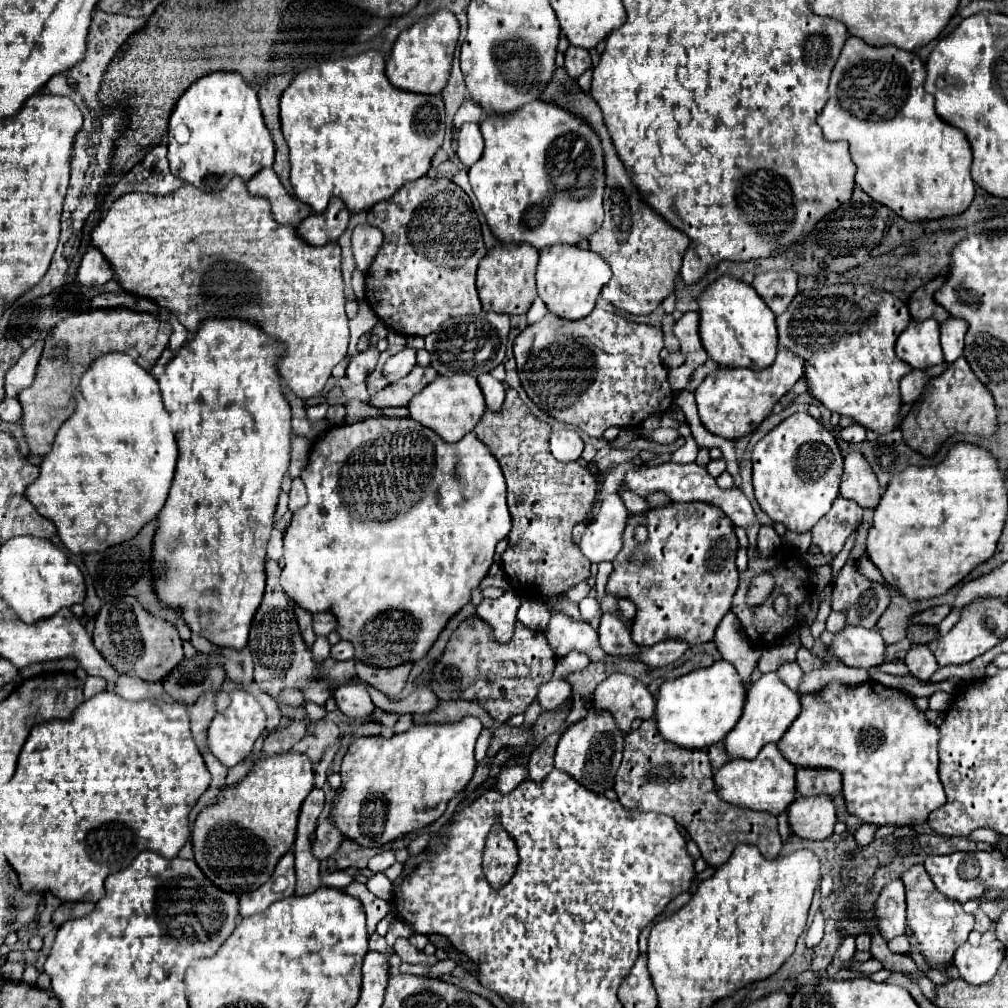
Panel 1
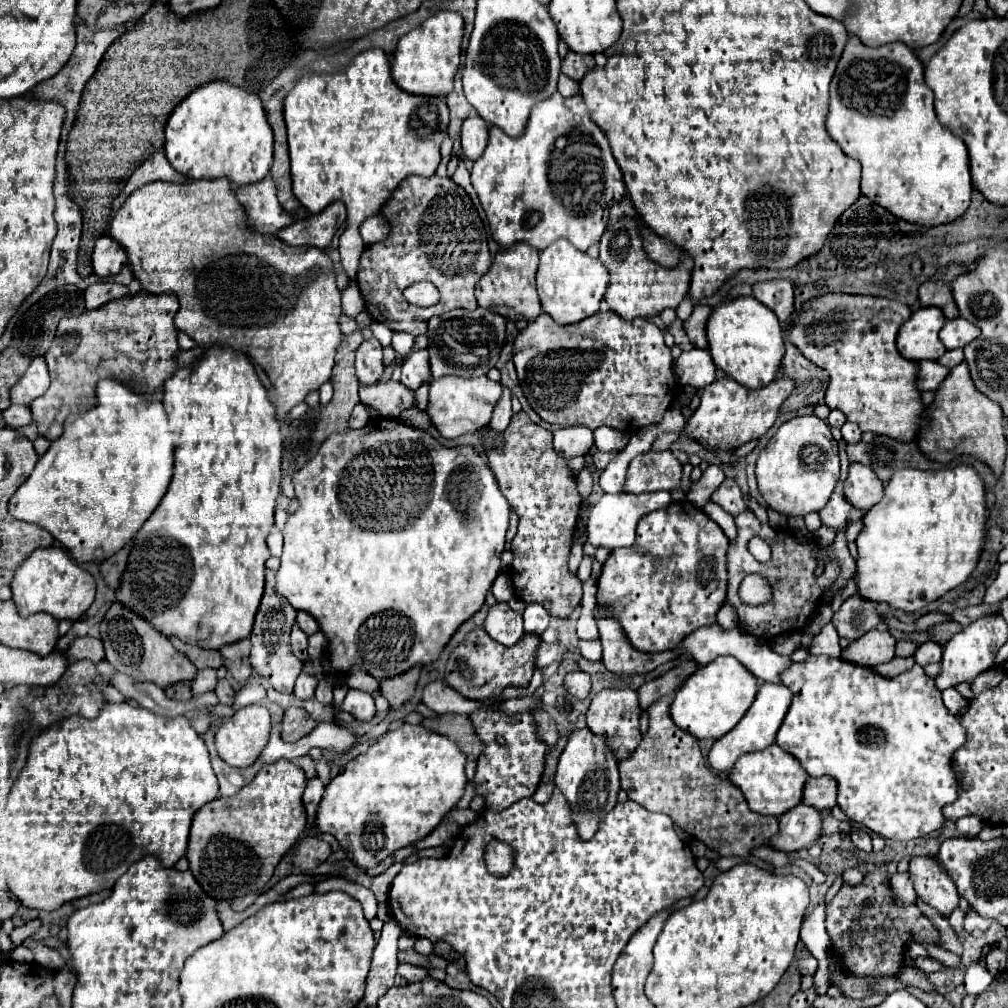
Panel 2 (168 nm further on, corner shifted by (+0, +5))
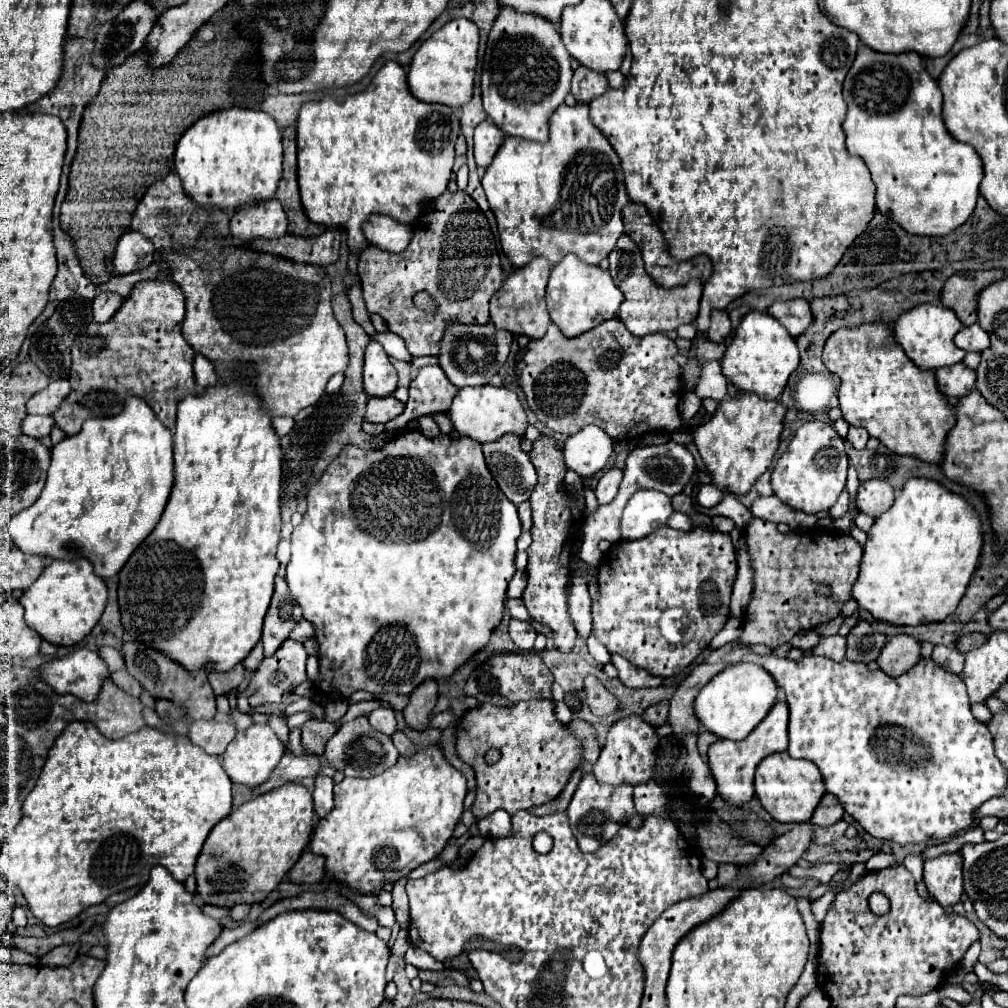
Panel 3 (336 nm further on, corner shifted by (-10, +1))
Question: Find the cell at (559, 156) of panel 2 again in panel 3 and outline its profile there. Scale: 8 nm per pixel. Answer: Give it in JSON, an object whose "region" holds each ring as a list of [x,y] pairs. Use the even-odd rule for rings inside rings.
{"region":[[[588,104],[558,106],[550,116],[550,138],[544,144],[508,136],[486,168],[482,188],[498,222],[502,250],[516,268],[524,266],[534,256],[544,256],[550,264],[556,264],[568,252],[578,254],[582,262],[600,264],[624,232],[622,208],[630,202],[624,172],[608,138],[590,122]]]}

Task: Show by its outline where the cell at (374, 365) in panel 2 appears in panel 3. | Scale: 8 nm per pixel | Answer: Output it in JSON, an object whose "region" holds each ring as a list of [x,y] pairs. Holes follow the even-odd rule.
{"region":[[[372,340],[366,346],[366,364],[364,364],[364,390],[368,396],[390,396],[398,386],[396,368],[390,364],[388,354],[382,344]]]}

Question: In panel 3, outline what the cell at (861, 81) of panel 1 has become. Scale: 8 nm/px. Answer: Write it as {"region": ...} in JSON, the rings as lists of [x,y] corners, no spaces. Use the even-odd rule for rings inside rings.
{"region":[[[860,46],[858,48],[858,54],[856,54],[856,60],[852,64],[852,68],[848,70],[846,74],[846,80],[844,80],[844,100],[848,104],[848,114],[846,114],[846,120],[842,124],[844,128],[844,134],[846,134],[846,150],[852,154],[852,156],[860,156],[868,170],[872,172],[872,180],[876,184],[876,208],[882,212],[882,214],[888,214],[894,222],[898,222],[906,232],[910,234],[918,234],[918,236],[946,236],[950,234],[952,230],[956,230],[958,226],[962,226],[974,212],[974,206],[976,206],[976,200],[978,200],[978,186],[982,182],[982,160],[980,156],[976,154],[976,150],[970,146],[970,144],[964,144],[964,142],[958,142],[956,138],[952,138],[952,134],[946,130],[944,126],[944,120],[942,120],[942,92],[936,84],[934,78],[930,78],[930,74],[926,72],[926,68],[922,66],[922,58],[916,54],[916,52],[902,52],[902,54],[882,54],[882,52],[876,52],[868,46]]]}

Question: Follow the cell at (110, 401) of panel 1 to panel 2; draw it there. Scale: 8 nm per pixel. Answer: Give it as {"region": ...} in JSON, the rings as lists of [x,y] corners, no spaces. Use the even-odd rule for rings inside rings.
{"region":[[[110,378],[98,382],[96,396],[96,408],[66,418],[64,434],[52,442],[8,504],[12,518],[48,530],[68,548],[76,562],[102,562],[124,548],[160,504],[172,480],[174,466],[174,438],[158,396],[148,398]]]}

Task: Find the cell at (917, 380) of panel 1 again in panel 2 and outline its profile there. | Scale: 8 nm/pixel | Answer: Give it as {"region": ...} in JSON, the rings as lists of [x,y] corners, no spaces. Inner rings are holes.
{"region":[[[922,360],[920,362],[920,372],[918,372],[918,388],[924,390],[936,390],[942,380],[948,376],[948,368],[942,366],[940,362],[932,362],[932,360]]]}

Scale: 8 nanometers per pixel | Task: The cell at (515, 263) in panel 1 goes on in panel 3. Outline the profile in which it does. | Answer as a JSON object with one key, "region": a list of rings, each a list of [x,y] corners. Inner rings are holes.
{"region":[[[536,256],[526,266],[516,268],[502,284],[502,288],[492,296],[490,300],[490,320],[496,324],[498,330],[508,330],[512,334],[526,334],[530,338],[540,338],[546,334],[546,328],[550,324],[550,314],[544,300],[544,290],[548,284],[552,264]]]}

